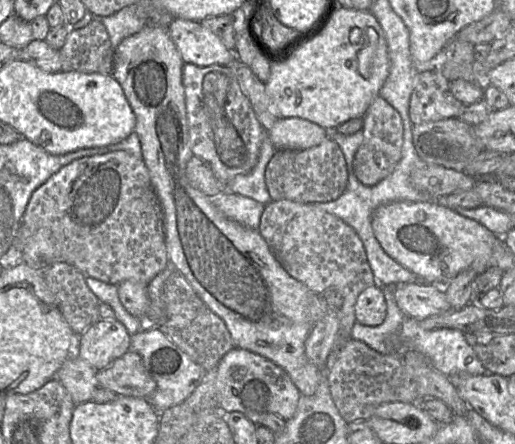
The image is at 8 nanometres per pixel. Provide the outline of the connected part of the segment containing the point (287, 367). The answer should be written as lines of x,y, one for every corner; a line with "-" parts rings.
146,25
141,31
123,39
120,44
116,47
114,53
114,67
112,75
121,85
123,92
136,116
136,126
135,132
139,136
143,160
149,171
151,183
155,189
155,192
160,201
163,215
164,215
164,230
165,230
165,243
168,252
168,263
174,267
174,271
180,272
188,283
191,285
193,290
199,296
199,298
204,302
204,304
218,317
220,317
225,323
234,346
249,352
258,354
274,364
281,367
290,377
293,384
299,390
301,395
310,396
313,395
318,387
321,368
313,364
306,356
305,353
305,340
312,328
314,323
310,318
309,313
309,297
312,292
306,285
302,282
296,280
290,276
287,271
282,267
278,260
273,255
270,247
260,235
259,231
256,229
251,229
242,224
227,218
212,201
212,198
208,197
201,191
192,187
186,178
186,166
188,161
194,155
190,148
190,138
189,138
189,128
188,119
186,111
186,101
185,101
185,89
182,79
184,61
170,37
168,27
161,27
158,25

